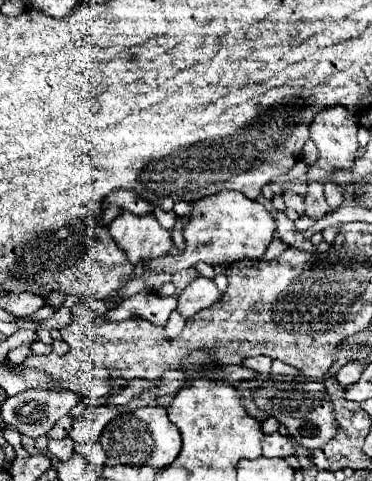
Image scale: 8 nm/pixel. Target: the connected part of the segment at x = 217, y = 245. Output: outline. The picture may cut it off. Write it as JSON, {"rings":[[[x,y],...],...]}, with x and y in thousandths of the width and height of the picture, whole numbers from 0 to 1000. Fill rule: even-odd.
{"rings":[[[602,395],[538,416],[511,420],[511,445],[500,457],[500,470],[489,474],[489,486],[500,495],[500,520],[484,528],[484,536],[425,536],[382,549],[392,565],[452,565],[468,570],[473,561],[511,557],[527,545],[554,549],[608,549],[608,545],[640,545],[656,536],[699,541],[715,511],[737,495],[737,449],[688,416],[661,412],[640,395]]]}

